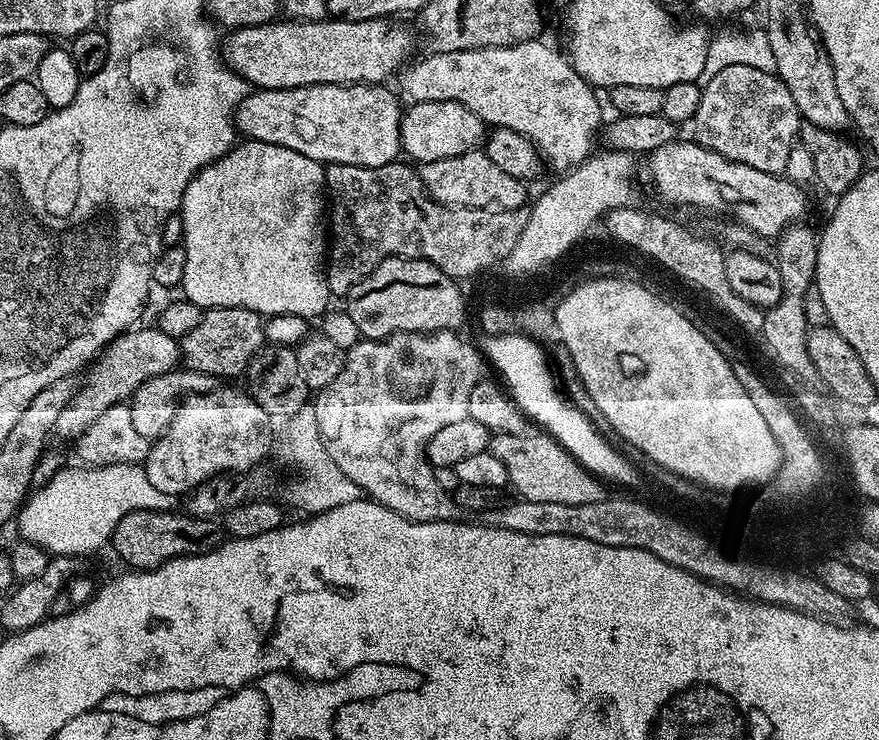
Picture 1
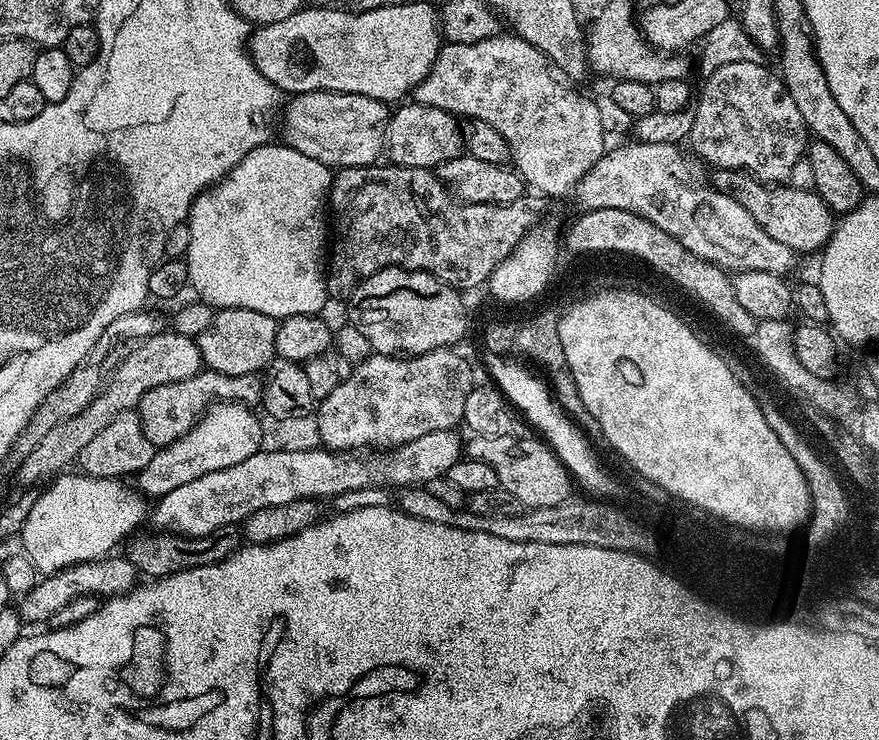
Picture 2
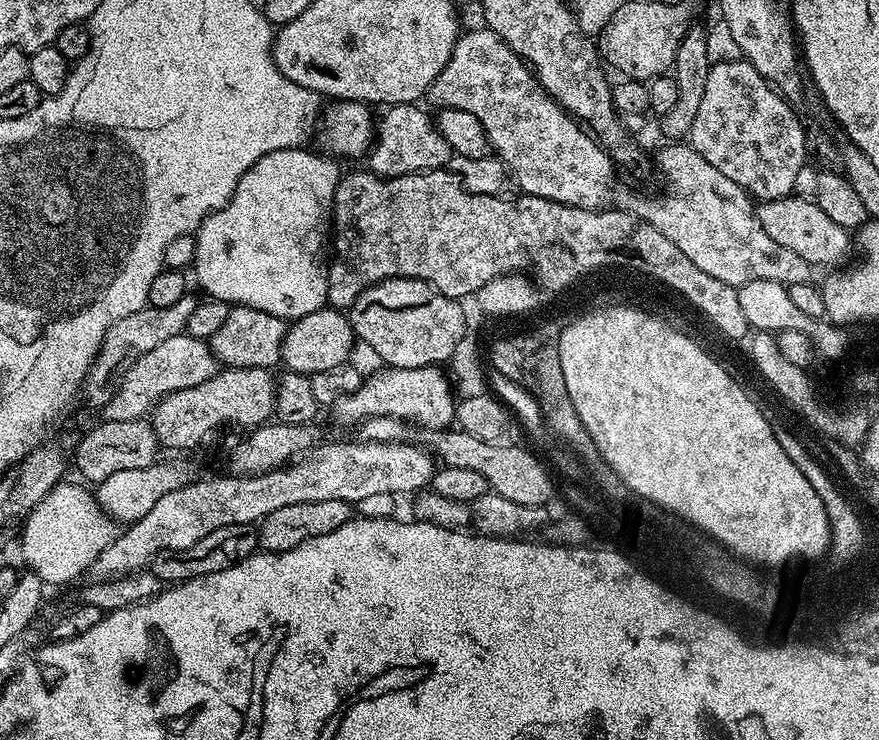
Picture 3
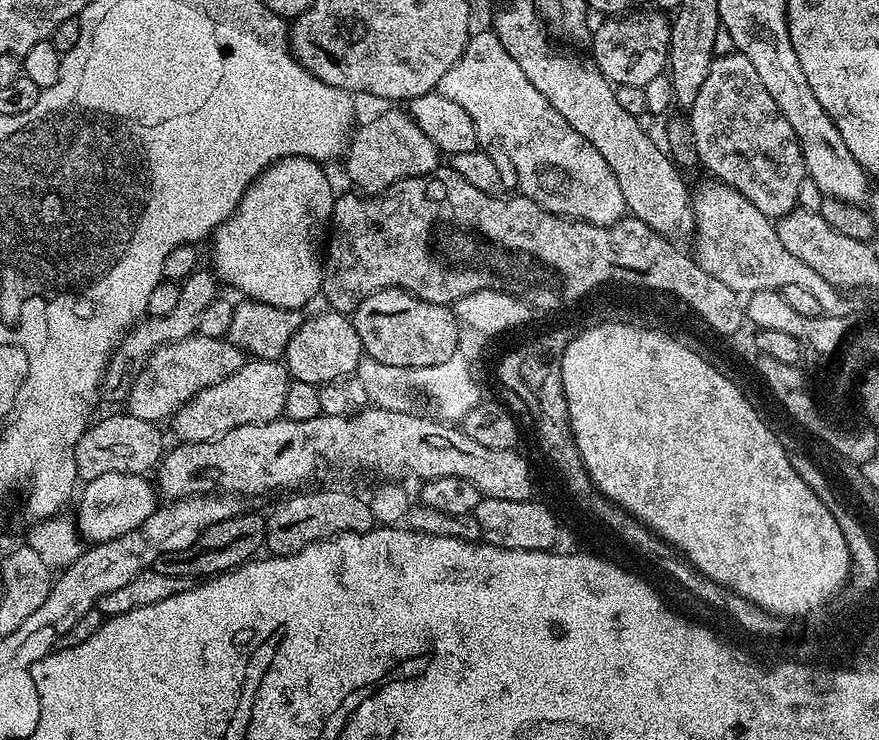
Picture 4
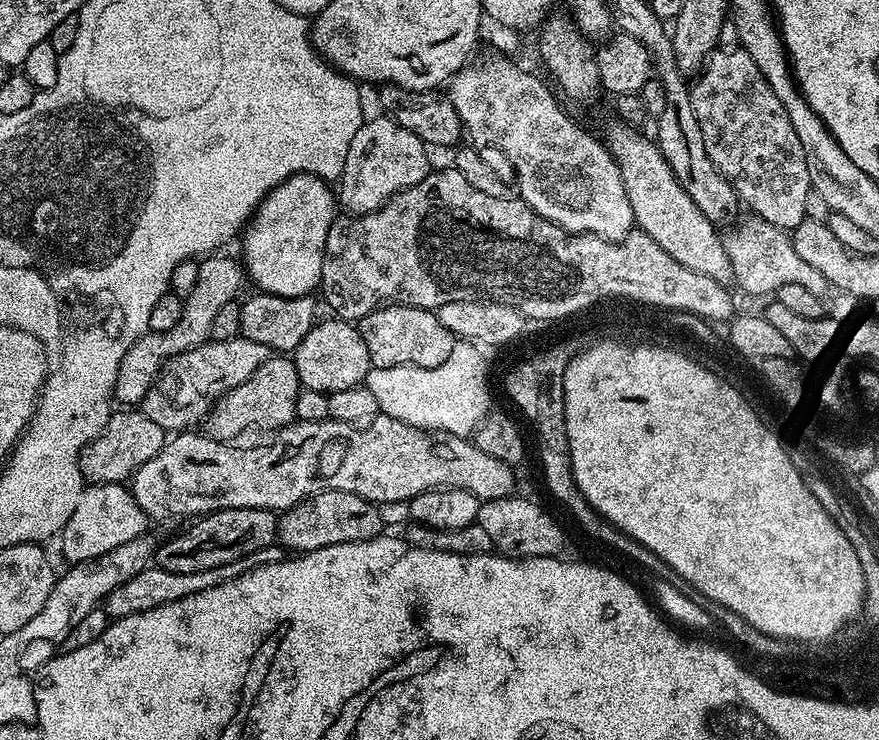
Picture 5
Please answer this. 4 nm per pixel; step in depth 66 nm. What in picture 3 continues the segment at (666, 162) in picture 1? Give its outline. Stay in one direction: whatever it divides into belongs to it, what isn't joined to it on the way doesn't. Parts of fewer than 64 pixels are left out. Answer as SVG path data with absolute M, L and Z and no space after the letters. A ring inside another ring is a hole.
M793 194L777 200L766 200L756 208L756 217L762 222L762 230L766 230L766 234L770 234L774 242L778 242L778 246L786 246L786 250L794 250L794 254L798 254L798 258L806 258L808 264L813 266L821 264L822 267L828 268L827 270L832 270L845 263L843 260L848 256L848 244L850 248L849 229L838 226L838 222L833 222L822 211L822 206L816 204L815 199Z

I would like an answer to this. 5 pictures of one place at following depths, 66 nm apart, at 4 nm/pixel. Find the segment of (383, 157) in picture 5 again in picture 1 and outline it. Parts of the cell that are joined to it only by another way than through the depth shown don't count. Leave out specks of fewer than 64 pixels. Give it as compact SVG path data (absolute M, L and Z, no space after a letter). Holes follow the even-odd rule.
M412 102L403 109L400 117L400 146L403 155L417 165L475 152L485 140L484 120L478 118L474 110L458 102Z

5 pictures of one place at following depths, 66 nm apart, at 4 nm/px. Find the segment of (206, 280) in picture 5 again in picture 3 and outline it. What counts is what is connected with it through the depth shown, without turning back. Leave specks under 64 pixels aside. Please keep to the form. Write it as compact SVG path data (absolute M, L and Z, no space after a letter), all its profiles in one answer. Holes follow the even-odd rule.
M189 294L178 298L174 306L162 306L161 308L146 306L134 314L126 314L126 318L118 318L118 322L114 322L114 326L106 330L102 338L102 346L94 362L88 367L88 377L84 380L82 389L83 399L88 399L96 410L103 410L110 402L110 398L114 398L124 373L139 356L154 350L154 346L160 345L161 342L166 342L166 338L174 338L187 329L190 314L194 314L198 303L197 297L194 298L194 296Z

